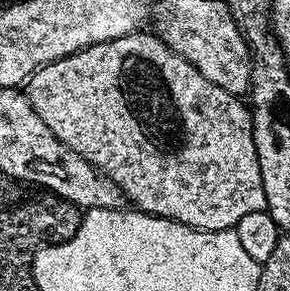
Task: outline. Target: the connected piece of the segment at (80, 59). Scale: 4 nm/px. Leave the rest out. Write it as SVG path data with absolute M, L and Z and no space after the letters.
M152 32L127 34L118 40L110 40L96 44L76 54L56 60L43 66L26 84L26 93L34 112L42 116L46 128L66 144L78 156L82 156L99 173L104 174L124 193L125 199L141 214L153 214L155 218L168 218L172 222L181 222L183 226L193 226L195 230L230 230L236 227L238 220L249 212L267 210L266 192L262 188L262 172L258 168L258 152L254 148L252 135L252 112L244 106L237 95L226 92L226 88L218 88L218 84L210 84L194 64L190 64L178 52L174 52Z

